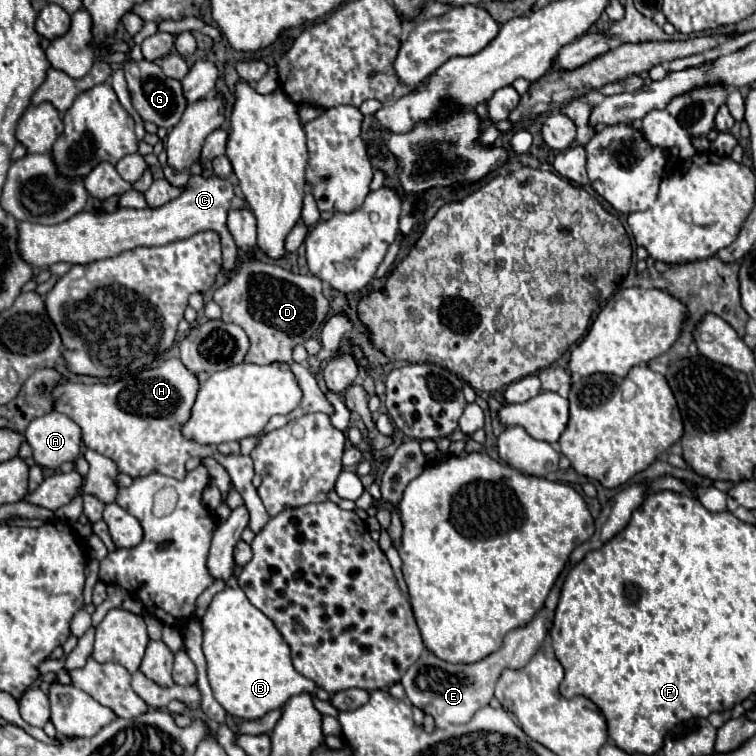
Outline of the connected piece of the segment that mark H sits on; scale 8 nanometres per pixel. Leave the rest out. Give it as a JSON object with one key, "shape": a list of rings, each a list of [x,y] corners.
{"shape":[[[168,358],[156,368],[146,368],[134,378],[116,380],[112,384],[72,384],[64,382],[54,390],[54,410],[72,418],[82,430],[82,442],[86,448],[108,456],[116,462],[118,472],[132,478],[150,472],[160,472],[180,480],[184,476],[184,464],[188,458],[214,458],[230,474],[232,486],[240,492],[250,512],[250,528],[260,532],[260,526],[268,522],[268,514],[260,496],[252,484],[254,466],[252,458],[244,454],[220,454],[216,448],[186,440],[180,426],[190,418],[190,410],[196,400],[200,382],[178,358]]]}

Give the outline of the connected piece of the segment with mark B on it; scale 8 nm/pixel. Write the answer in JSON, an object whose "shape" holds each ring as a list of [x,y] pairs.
{"shape":[[[224,588],[214,596],[202,618],[202,632],[208,682],[214,698],[228,714],[242,720],[258,720],[302,692],[314,692],[322,700],[328,700],[326,692],[318,690],[312,680],[294,670],[288,644],[282,640],[272,620],[252,606],[240,588]]]}

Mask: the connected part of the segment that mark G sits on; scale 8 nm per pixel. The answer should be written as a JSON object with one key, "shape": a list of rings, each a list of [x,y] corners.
{"shape":[[[128,60],[124,64],[124,72],[126,72],[126,82],[128,82],[132,106],[136,108],[140,118],[154,122],[156,126],[164,126],[168,130],[174,128],[178,124],[178,120],[182,118],[182,112],[186,108],[186,98],[182,94],[180,82],[174,78],[168,78],[156,62],[148,62],[148,60],[140,60],[140,62]]]}

